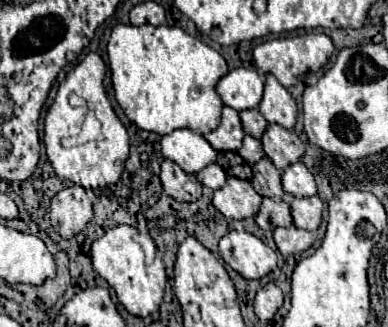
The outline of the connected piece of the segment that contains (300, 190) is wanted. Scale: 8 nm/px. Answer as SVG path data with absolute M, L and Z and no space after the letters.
M296 162L282 170L282 186L288 194L302 198L302 196L314 196L316 194L316 182L308 168L302 162Z

